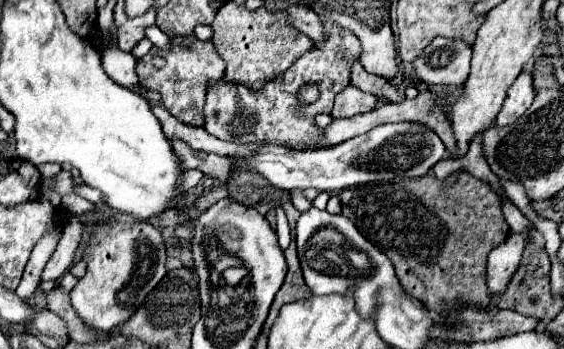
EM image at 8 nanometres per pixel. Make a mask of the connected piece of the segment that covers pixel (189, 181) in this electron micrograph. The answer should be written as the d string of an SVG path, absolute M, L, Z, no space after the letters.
M191 169L185 172L182 176L182 183L179 186L178 192L185 193L188 189L196 186L203 177L203 173L199 169Z

